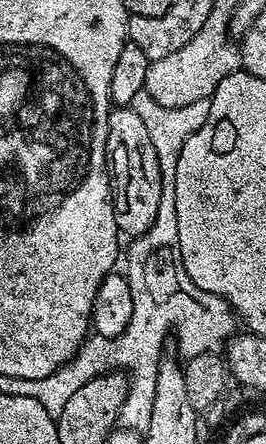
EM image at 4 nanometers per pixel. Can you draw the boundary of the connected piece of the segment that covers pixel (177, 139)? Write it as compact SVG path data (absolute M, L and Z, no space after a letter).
M143 92L131 100L129 109L134 110L136 116L140 116L140 120L144 120L144 128L148 128L148 136L152 140L152 146L156 148L156 154L160 160L160 172L163 177L160 212L156 216L154 226L150 229L149 237L151 239L163 238L170 244L177 243L176 196L174 195L173 180L176 176L176 160L180 156L180 148L188 140L188 136L192 136L192 132L199 130L204 124L204 120L208 120L210 99L196 100L196 104L188 104L184 108L168 109L156 104L156 100L152 100L152 96Z

